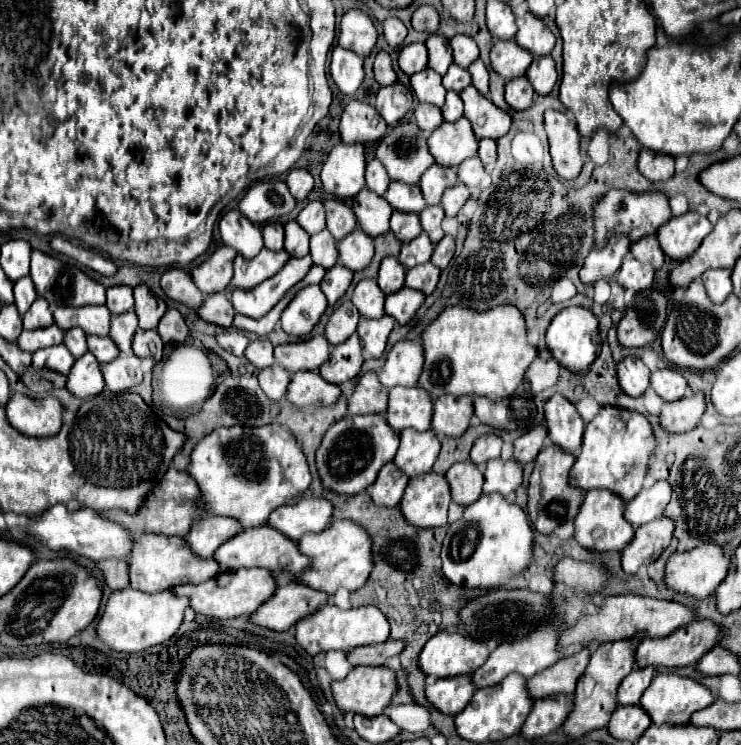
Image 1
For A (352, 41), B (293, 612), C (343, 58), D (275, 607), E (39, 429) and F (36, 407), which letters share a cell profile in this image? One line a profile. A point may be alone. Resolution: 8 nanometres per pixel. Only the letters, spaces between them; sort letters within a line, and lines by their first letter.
A
B D
C
E F

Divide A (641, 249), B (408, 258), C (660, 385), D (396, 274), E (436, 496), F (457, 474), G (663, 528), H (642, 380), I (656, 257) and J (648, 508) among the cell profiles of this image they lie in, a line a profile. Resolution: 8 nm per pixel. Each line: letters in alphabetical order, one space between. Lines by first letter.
A I
B
C
D
E
F
G
H
J

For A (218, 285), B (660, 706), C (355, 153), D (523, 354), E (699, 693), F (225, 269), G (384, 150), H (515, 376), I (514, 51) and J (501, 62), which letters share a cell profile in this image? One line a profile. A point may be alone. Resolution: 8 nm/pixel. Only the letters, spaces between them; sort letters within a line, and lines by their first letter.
A F
B E
C
D H
G
I J

